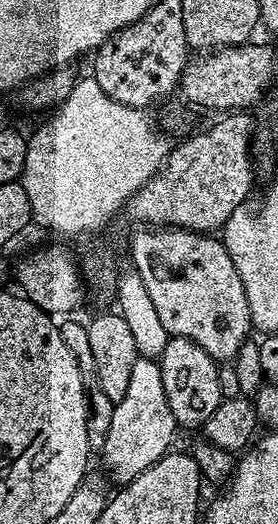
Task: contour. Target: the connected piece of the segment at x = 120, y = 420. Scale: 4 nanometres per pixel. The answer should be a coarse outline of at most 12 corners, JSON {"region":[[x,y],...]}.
{"region":[[152,357],[133,364],[101,449],[131,481],[170,451],[177,425]]}

